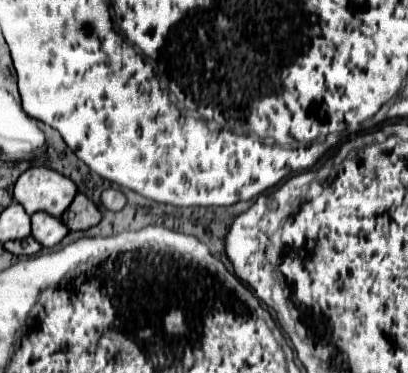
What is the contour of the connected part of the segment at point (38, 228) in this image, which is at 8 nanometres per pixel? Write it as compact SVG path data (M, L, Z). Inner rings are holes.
M39 211L31 217L33 221L33 231L31 235L43 245L43 247L55 247L57 243L61 243L61 239L69 233L67 225L53 215L47 215L45 211Z

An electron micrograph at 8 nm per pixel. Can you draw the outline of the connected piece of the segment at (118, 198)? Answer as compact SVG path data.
M107 189L107 191L103 191L101 201L103 201L103 205L105 205L107 209L119 211L119 209L123 209L123 205L125 205L127 199L125 199L125 195L123 195L119 189Z

